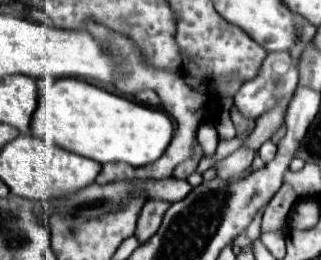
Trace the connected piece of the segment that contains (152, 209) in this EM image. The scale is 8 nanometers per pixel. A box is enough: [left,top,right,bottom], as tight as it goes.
[135,200,169,244]

